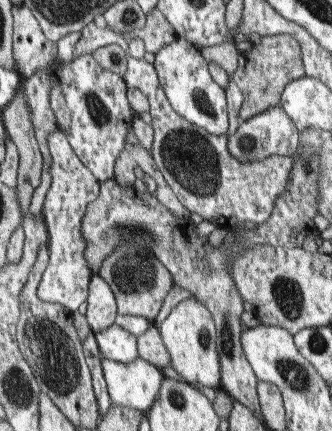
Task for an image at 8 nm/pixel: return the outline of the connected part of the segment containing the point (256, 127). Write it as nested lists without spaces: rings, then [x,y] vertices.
[[[281,104],[270,107],[234,127],[234,133],[226,135],[227,150],[241,163],[256,162],[271,155],[291,155],[299,148],[300,131]]]

